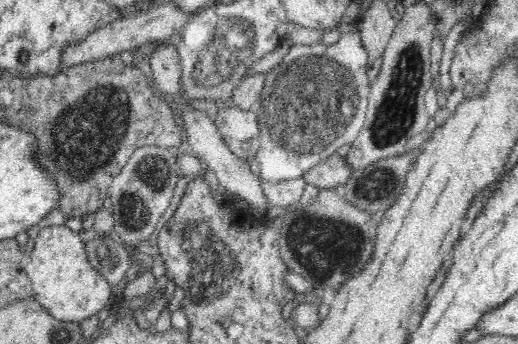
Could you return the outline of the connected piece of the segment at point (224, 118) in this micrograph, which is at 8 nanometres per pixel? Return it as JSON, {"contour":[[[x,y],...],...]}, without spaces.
{"contour":[[[230,103],[228,109],[218,112],[214,122],[232,153],[253,157],[259,151],[260,130],[256,109],[242,110]]]}

